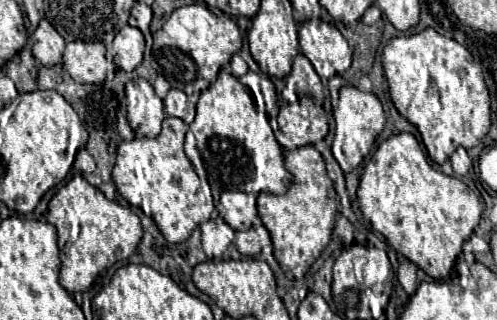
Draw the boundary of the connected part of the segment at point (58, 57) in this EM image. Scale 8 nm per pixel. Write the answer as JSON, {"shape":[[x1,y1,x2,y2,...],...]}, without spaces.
{"shape":[[42,19,32,35,32,55,44,67,54,67,62,61,62,53,64,53,64,39,46,19]]}

